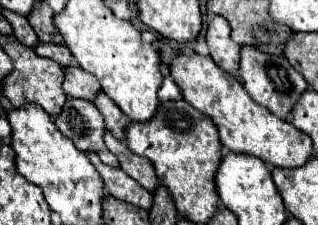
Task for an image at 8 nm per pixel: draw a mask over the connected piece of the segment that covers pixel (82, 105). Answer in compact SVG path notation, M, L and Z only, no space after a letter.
M69 97L63 105L63 111L53 117L57 129L75 141L75 147L81 151L105 151L103 143L103 117L99 117L97 107L85 99Z

